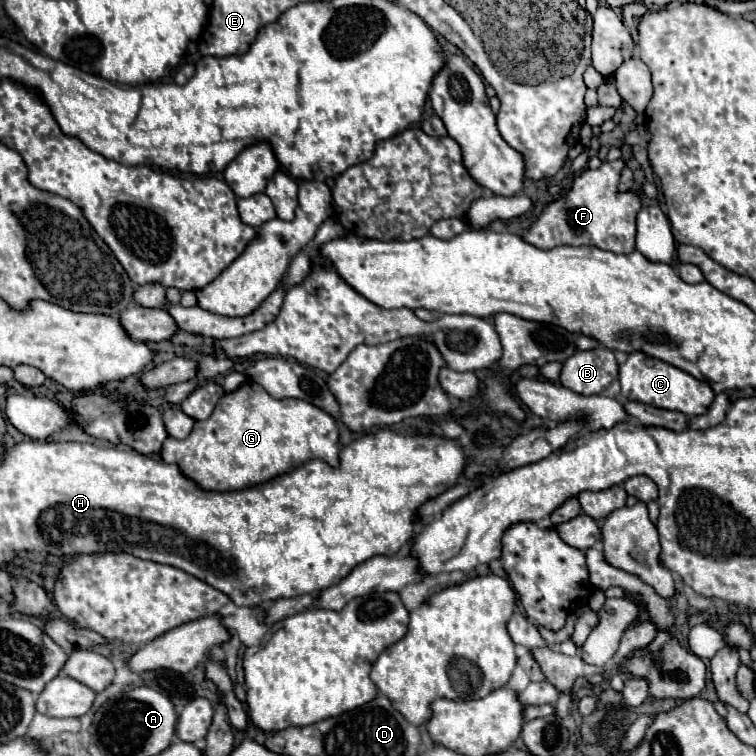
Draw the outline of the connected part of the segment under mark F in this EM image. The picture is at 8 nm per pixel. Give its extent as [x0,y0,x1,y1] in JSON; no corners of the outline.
[526,158,640,254]

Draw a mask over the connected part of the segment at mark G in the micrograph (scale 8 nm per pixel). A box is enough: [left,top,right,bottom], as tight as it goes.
[162,382,340,492]

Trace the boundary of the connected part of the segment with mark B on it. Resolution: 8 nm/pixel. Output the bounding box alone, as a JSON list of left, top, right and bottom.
[560,346,618,394]

